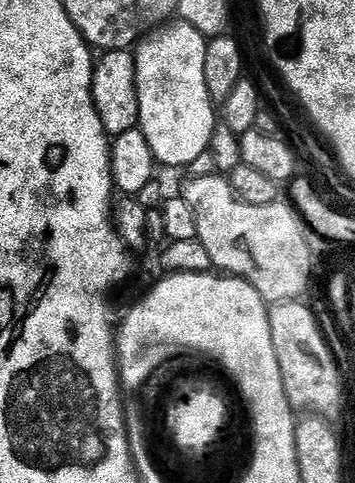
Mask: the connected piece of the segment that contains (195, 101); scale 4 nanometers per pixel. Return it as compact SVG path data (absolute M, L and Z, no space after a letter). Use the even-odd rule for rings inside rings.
M178 18L155 28L136 45L135 82L139 98L137 127L141 128L144 138L148 138L148 146L152 146L152 154L159 165L167 164L170 168L186 170L200 154L210 151L210 139L216 127L216 105L208 94L208 82L204 82L207 43L207 37L202 36L196 26L185 24Z

